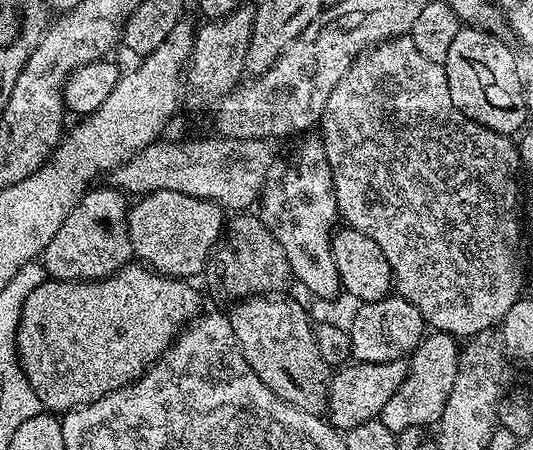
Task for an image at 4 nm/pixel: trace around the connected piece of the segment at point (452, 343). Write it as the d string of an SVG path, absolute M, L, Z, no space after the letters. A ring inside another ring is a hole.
M431 331L418 343L409 357L406 377L400 390L396 390L392 398L388 398L382 411L380 418L384 426L388 426L388 430L398 433L400 430L408 430L408 426L426 428L437 425L442 419L448 394L452 394L452 386L456 382L459 351L459 341L447 332Z

